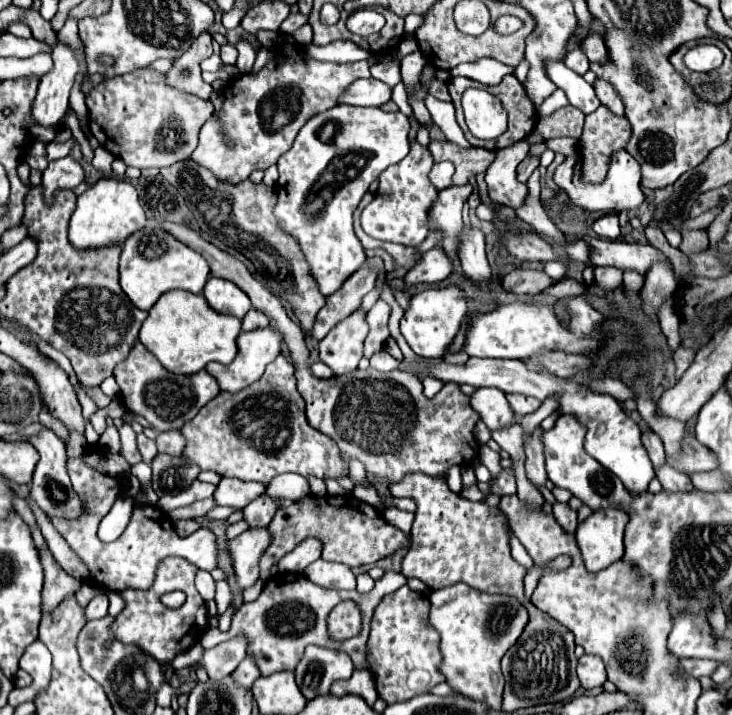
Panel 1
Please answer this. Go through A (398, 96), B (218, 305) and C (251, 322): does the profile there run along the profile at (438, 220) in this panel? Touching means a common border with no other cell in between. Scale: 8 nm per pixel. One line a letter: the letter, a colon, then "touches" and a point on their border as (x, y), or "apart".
A: apart
B: apart
C: apart

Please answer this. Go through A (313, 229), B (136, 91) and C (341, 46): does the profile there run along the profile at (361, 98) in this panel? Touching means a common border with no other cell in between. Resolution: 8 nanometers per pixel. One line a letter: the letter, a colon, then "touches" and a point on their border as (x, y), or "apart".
A: touches (359, 105)
B: apart
C: apart

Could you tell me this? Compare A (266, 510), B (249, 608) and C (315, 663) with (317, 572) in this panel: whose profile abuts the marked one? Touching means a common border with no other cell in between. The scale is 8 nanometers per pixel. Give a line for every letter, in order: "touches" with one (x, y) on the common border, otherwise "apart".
A: apart
B: touches (325, 587)
C: apart

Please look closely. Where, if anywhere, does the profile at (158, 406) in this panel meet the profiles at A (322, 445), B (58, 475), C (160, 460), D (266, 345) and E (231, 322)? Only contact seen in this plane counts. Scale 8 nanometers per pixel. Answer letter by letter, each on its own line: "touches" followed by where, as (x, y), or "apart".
A: touches (200, 409)
B: apart
C: apart
D: touches (214, 379)
E: touches (162, 364)

